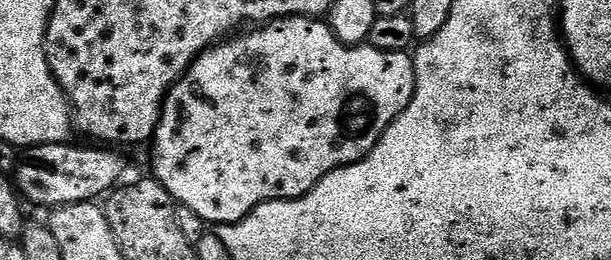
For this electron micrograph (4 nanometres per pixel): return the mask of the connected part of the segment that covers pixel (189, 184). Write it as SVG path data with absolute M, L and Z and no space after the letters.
M279 17L275 21L258 24L250 33L222 39L216 45L210 45L204 53L193 60L188 73L170 89L161 108L161 118L153 132L152 176L172 195L174 201L183 209L195 211L195 215L205 223L233 225L242 221L255 207L268 201L291 201L310 193L317 184L331 171L342 169L361 161L377 146L381 136L391 127L393 120L411 103L415 95L415 67L413 58L408 52L379 51L374 45L345 45L329 29L324 20L315 17Z

